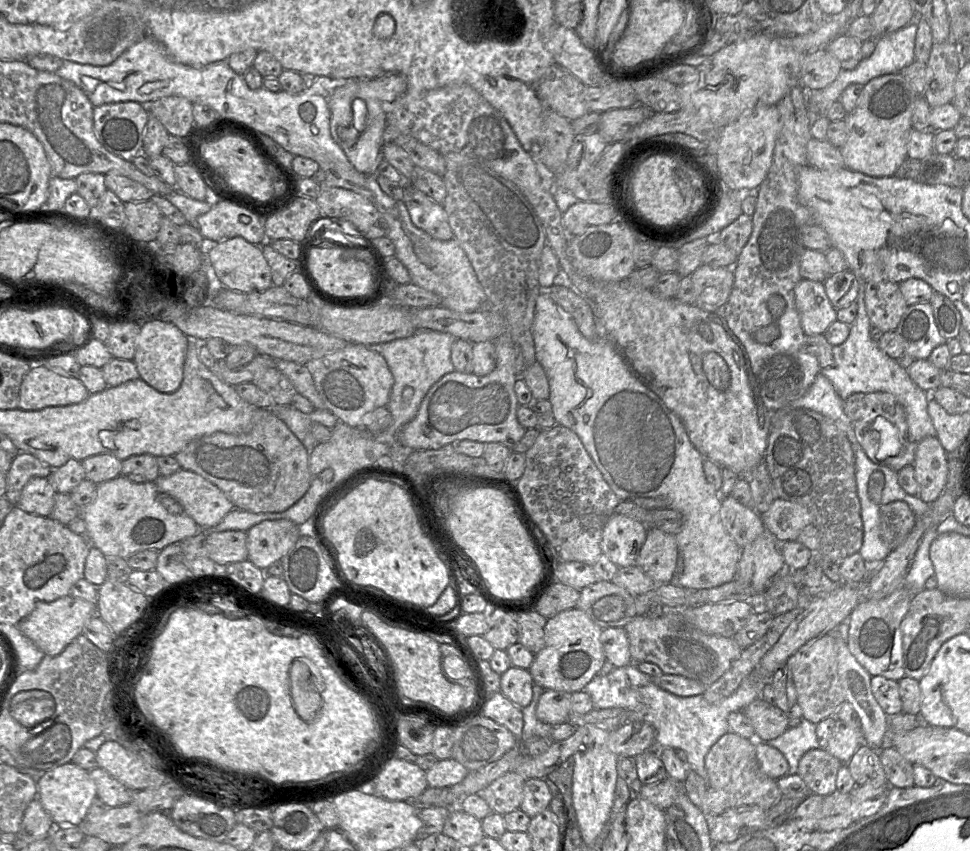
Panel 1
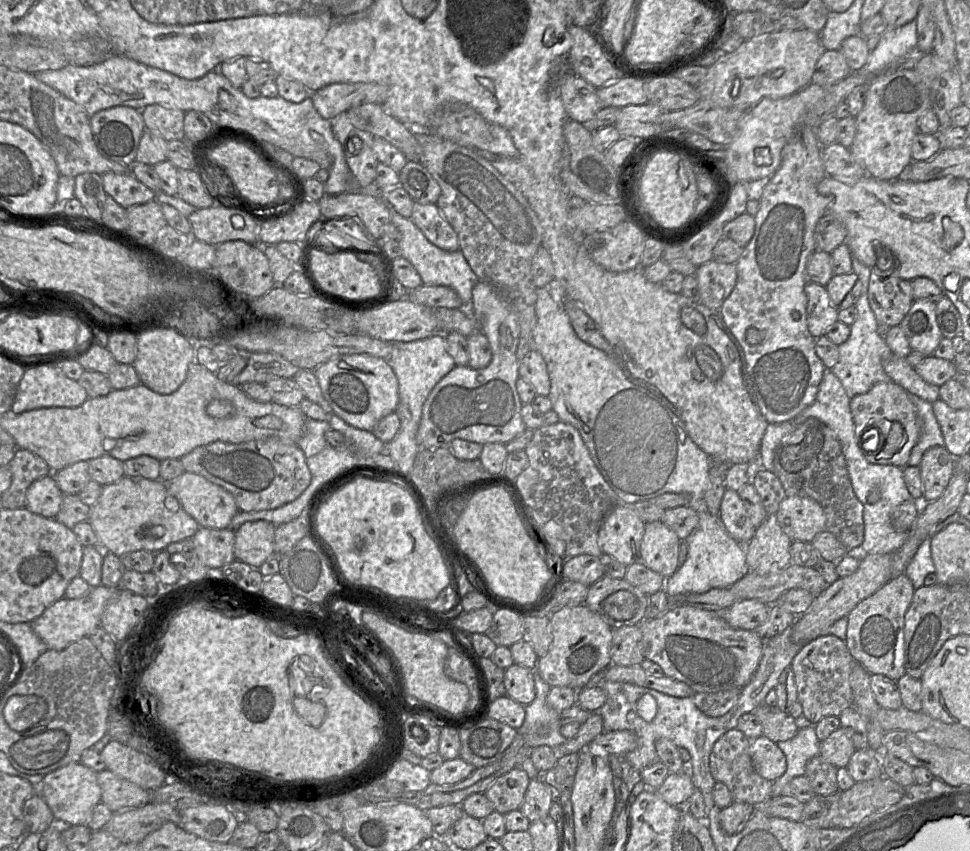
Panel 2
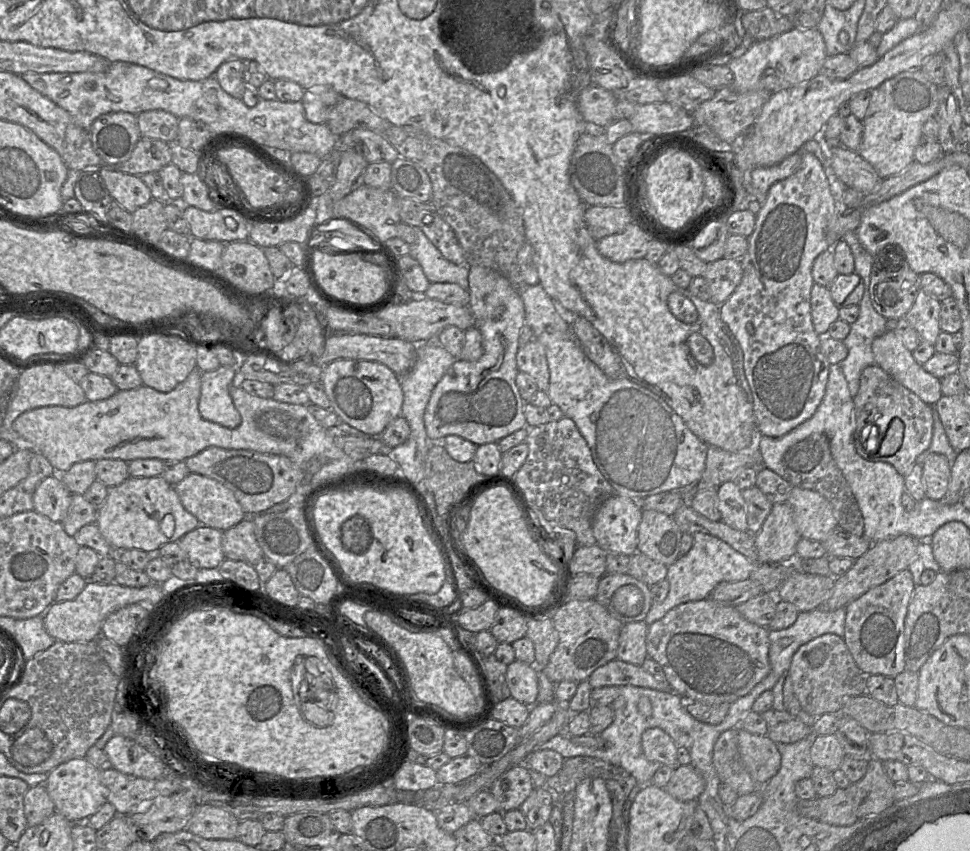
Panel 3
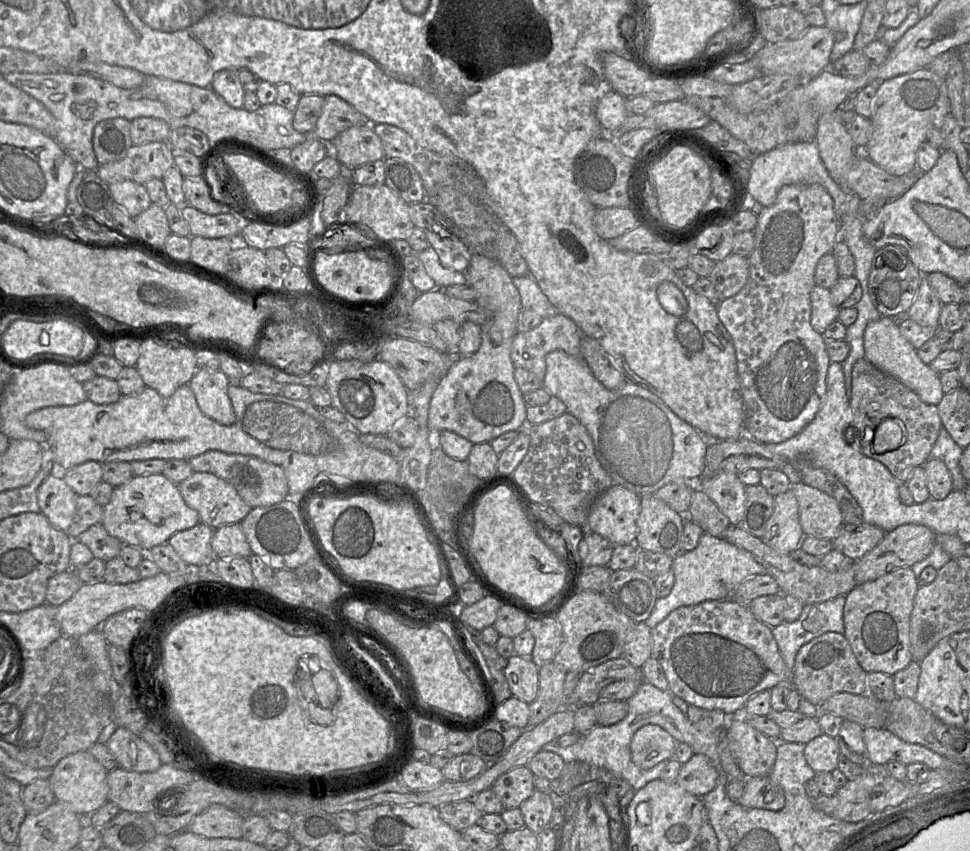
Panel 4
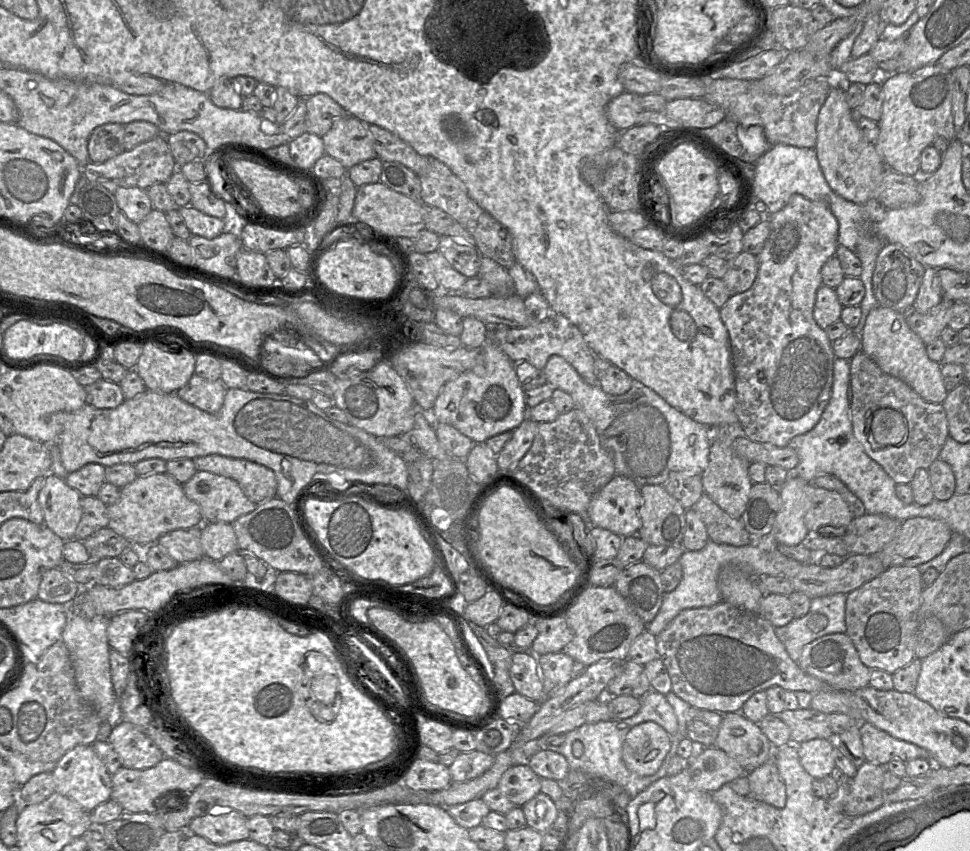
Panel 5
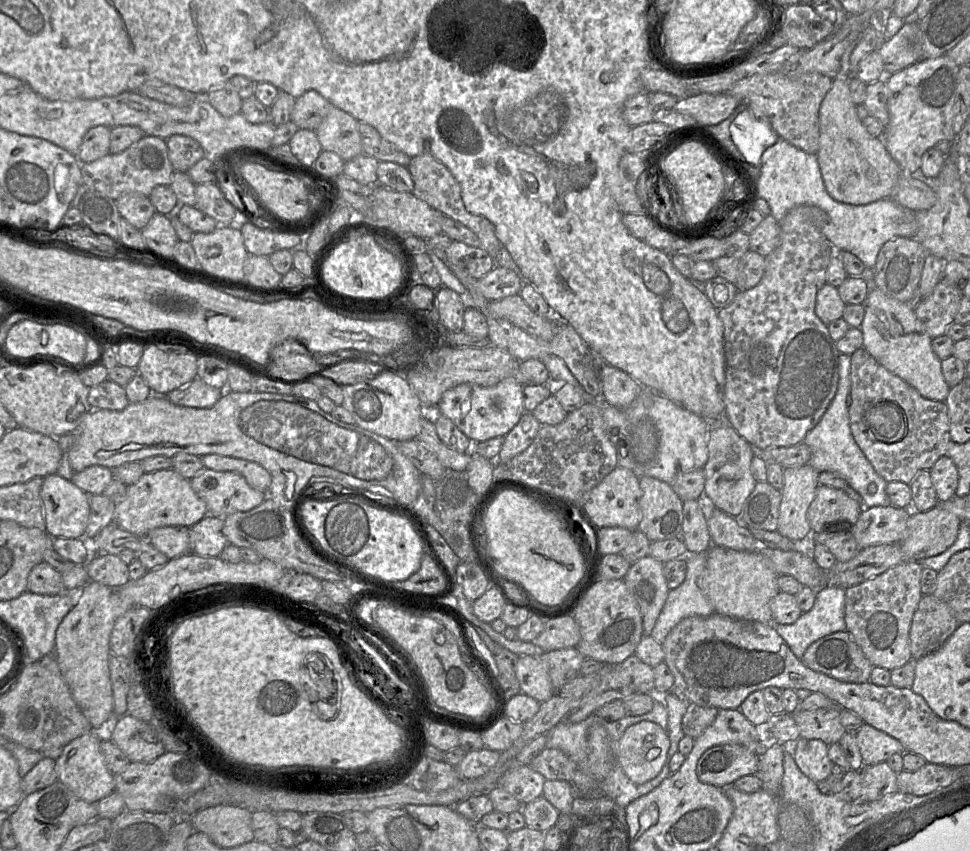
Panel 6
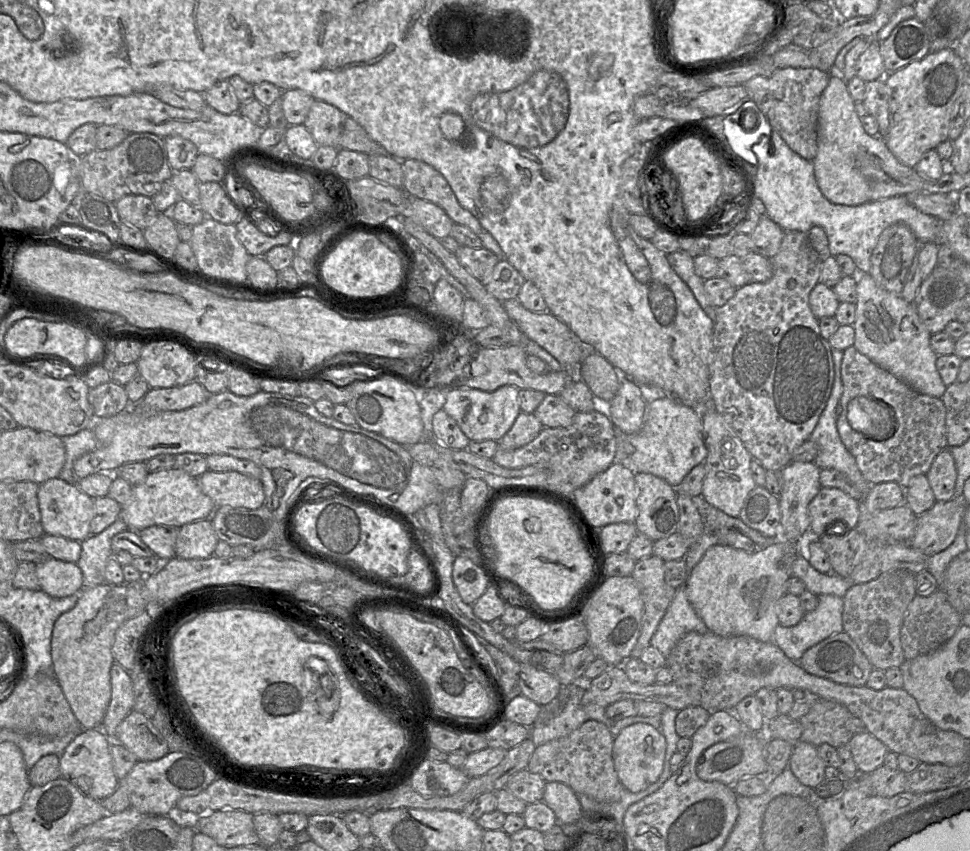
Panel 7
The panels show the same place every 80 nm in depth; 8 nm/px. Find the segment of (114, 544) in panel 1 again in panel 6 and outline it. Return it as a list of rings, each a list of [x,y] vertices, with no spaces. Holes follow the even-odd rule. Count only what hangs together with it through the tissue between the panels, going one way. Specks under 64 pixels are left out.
[[[169,468],[144,473],[136,483],[128,486],[126,496],[116,503],[113,523],[132,534],[147,536],[152,530],[164,526],[186,526],[190,528],[207,515],[207,506],[192,489],[190,480],[182,477],[173,468]]]

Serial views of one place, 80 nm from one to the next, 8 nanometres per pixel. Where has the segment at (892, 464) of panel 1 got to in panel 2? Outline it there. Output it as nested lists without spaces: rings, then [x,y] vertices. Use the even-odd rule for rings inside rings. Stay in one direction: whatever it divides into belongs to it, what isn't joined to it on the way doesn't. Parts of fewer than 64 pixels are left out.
[[[853,257],[852,269],[859,277],[862,284],[860,297],[855,304],[857,316],[850,326],[849,337],[844,343],[838,346],[838,362],[830,368],[842,383],[849,398],[853,398],[858,394],[865,394],[878,382],[892,381],[883,368],[883,360],[893,355],[892,351],[885,343],[884,336],[879,335],[877,332],[878,322],[868,301],[868,285],[871,267],[866,266]],[[909,393],[920,420],[920,436],[911,450],[909,466],[919,466],[924,452],[933,446],[945,446],[942,431],[934,415],[932,403]]]

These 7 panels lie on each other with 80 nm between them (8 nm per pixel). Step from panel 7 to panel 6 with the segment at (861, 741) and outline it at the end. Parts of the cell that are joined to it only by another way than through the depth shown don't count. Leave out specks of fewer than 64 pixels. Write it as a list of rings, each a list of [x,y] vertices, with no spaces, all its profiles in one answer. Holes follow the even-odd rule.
[[[865,723],[855,732],[855,737],[864,766],[886,762],[893,754],[906,752],[897,739]]]

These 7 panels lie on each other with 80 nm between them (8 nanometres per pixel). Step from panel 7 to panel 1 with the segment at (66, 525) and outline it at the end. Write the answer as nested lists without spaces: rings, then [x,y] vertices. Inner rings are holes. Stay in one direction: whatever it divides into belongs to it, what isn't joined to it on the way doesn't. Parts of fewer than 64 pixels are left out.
[[[35,477],[24,486],[18,505],[13,506],[18,506],[33,515],[50,517],[54,507],[55,494],[56,491],[48,478]]]

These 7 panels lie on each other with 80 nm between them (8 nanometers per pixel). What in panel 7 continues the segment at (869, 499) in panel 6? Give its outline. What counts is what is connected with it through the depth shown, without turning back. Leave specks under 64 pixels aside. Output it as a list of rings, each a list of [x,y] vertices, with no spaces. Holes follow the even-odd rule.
[[[832,348],[832,357],[834,362],[834,383],[831,395],[828,399],[826,407],[822,412],[817,425],[811,433],[809,440],[812,440],[818,445],[818,455],[813,461],[821,470],[822,469],[835,469],[843,473],[855,486],[863,493],[863,496],[872,485],[869,484],[860,472],[855,458],[848,452],[842,443],[839,433],[837,431],[837,406],[840,402],[843,393],[843,383],[841,376],[841,365],[843,359],[843,351]]]

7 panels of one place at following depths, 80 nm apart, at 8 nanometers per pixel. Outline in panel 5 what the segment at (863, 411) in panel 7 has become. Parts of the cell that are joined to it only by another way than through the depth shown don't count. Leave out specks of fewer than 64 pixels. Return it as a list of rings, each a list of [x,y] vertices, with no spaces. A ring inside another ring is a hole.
[[[862,350],[850,360],[850,405],[853,435],[869,458],[879,464],[896,484],[909,484],[918,469],[928,469],[939,458],[948,433],[948,422],[942,404],[924,401],[912,388],[896,377],[884,373]],[[871,424],[873,435],[865,439],[865,426]]]

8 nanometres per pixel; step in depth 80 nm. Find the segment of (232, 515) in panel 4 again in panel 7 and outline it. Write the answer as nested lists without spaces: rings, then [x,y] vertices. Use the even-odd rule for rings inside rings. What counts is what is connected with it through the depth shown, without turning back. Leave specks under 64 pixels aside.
[[[207,470],[197,480],[201,490],[212,499],[216,507],[258,509],[264,505],[265,493],[260,479],[237,471]]]

